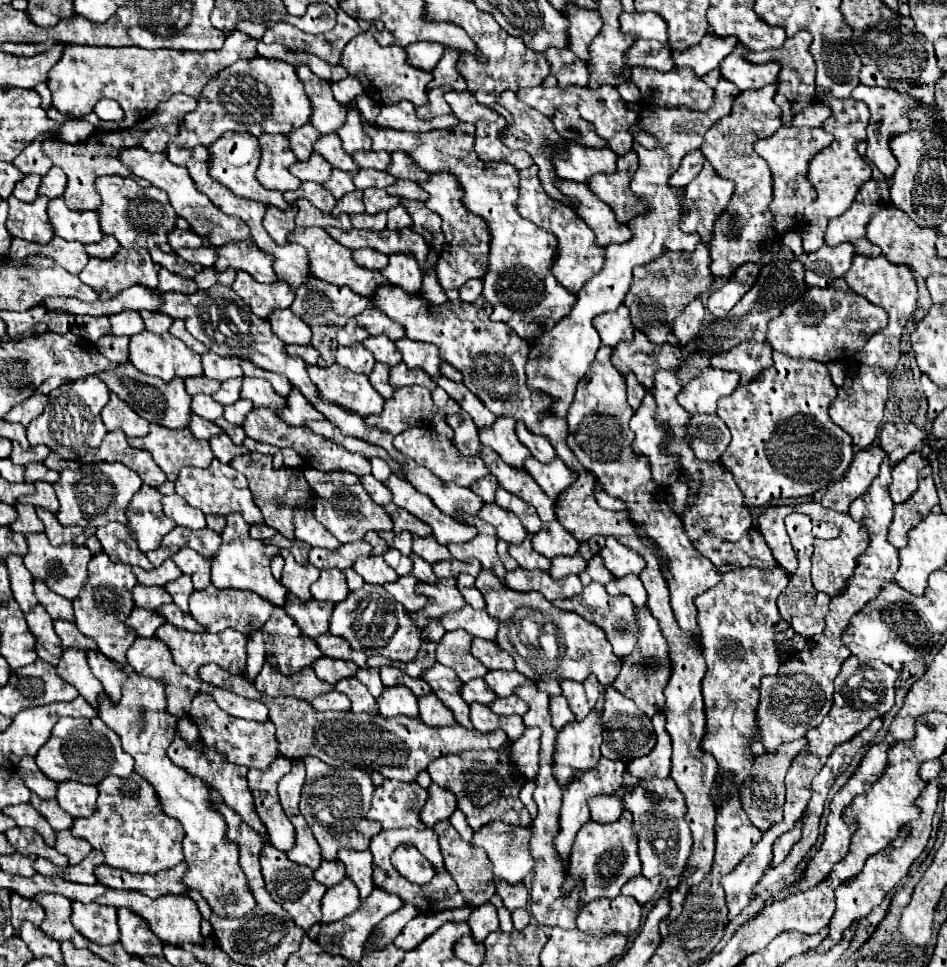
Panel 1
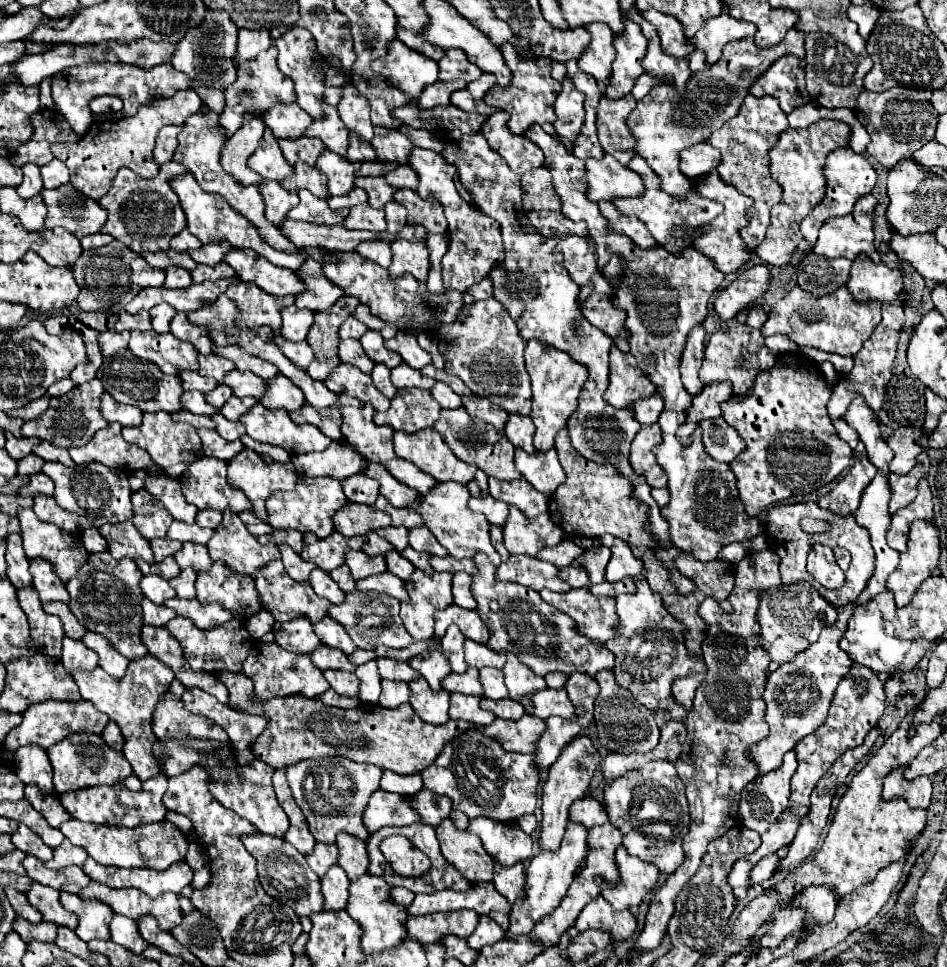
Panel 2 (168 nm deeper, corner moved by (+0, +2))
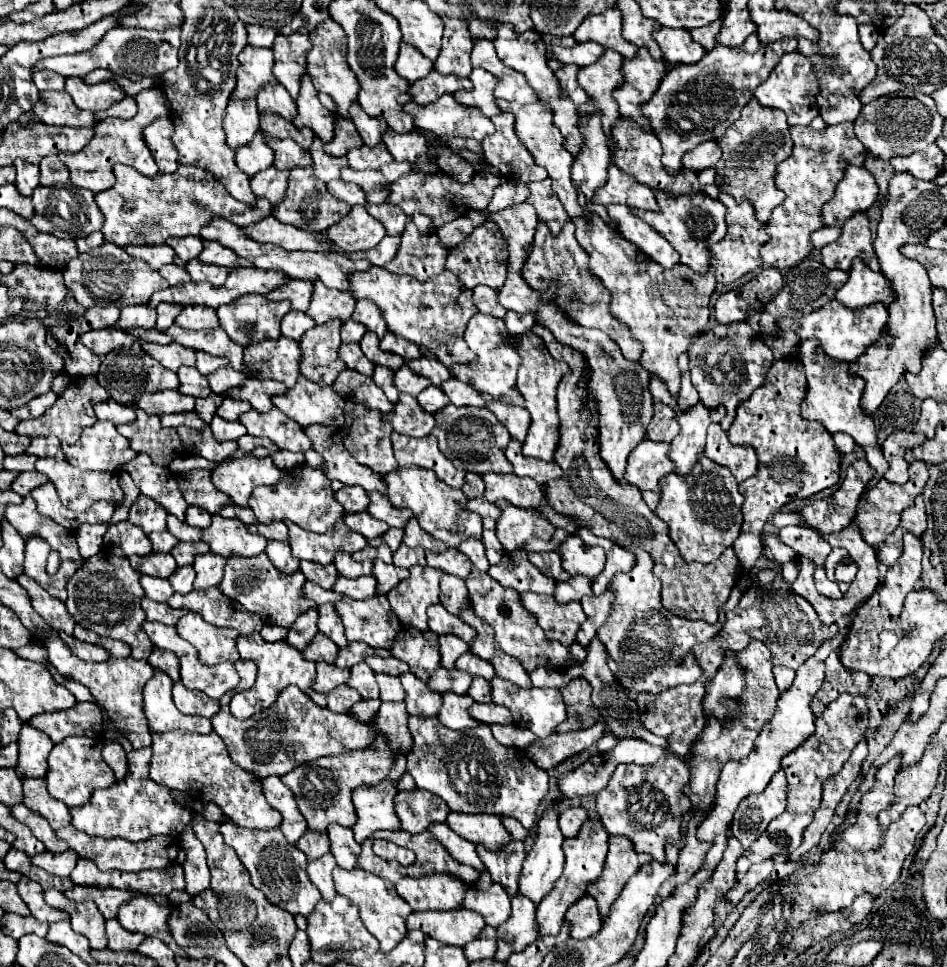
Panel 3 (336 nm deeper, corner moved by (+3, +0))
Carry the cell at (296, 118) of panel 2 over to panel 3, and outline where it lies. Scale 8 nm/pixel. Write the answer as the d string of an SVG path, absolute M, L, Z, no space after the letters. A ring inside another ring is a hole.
M280 83L264 85L258 91L256 99L258 99L258 111L262 111L262 113L272 111L288 121L292 121L292 115L296 115L296 103L288 95L288 91L284 91L284 87L280 87Z

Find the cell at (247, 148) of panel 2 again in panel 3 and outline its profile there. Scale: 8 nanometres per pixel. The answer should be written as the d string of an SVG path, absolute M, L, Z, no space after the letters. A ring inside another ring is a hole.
M230 99L224 115L224 131L228 137L230 149L236 149L238 145L250 143L254 135L260 131L258 125L258 109L256 99Z

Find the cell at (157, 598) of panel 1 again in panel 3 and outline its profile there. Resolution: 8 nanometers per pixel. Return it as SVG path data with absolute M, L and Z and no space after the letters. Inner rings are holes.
M142 575L142 587L146 591L146 597L154 599L154 601L168 601L174 593L172 585L168 579L160 579L160 577L148 577Z

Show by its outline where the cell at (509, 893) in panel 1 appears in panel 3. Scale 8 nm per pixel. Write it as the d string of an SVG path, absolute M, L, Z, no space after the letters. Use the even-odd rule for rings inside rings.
M510 839L508 845L504 845L498 851L488 851L482 845L476 845L478 857L484 861L484 867L492 875L496 883L500 883L510 897L516 895L516 883L520 879L520 863L526 859L524 843Z

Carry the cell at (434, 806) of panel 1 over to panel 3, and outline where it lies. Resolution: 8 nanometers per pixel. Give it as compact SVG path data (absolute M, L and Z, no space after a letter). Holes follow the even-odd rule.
M398 791L394 797L394 811L400 819L402 831L420 833L434 821L444 821L448 815L448 805L444 799L422 791Z

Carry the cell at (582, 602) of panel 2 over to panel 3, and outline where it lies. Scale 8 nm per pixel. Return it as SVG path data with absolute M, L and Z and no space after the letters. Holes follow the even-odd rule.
M522 593L520 603L528 613L538 619L538 625L544 629L548 641L560 641L564 647L570 647L576 639L576 631L584 623L586 615L582 605L566 603L560 605L550 595L536 595L536 593Z

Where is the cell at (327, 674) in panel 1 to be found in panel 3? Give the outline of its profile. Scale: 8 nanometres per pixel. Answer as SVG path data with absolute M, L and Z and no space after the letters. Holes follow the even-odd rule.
M318 633L318 635L314 635L312 643L302 651L302 655L308 661L316 661L316 659L322 657L326 663L334 663L334 659L338 655L338 647L328 637Z

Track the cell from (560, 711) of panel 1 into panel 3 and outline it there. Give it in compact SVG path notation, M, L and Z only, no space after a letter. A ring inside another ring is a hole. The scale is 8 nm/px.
M494 675L490 679L490 695L492 695L492 701L496 705L504 705L510 709L512 713L512 719L518 727L526 727L530 731L534 731L540 739L546 739L548 735L552 735L556 731L556 727L566 719L566 707L564 707L564 701L560 699L560 691L558 689L522 689L522 687L516 687L514 683L506 681L506 679L500 679L498 675Z

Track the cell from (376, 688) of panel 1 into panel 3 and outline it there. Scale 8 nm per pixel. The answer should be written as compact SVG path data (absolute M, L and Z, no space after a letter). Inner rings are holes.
M358 663L350 671L352 671L352 675L348 679L348 685L354 687L364 699L378 699L378 687L376 687L374 671L366 663Z

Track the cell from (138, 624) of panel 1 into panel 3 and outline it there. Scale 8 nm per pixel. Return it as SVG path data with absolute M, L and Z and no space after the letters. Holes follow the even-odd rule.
M148 597L142 599L142 609L146 611L148 621L160 621L164 625L176 625L178 619L188 613L188 609L172 609L168 603L158 603Z

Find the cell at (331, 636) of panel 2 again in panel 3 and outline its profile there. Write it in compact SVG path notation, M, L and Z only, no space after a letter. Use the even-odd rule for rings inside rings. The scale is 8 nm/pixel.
M320 605L320 619L318 619L318 629L330 637L338 647L344 647L346 639L344 639L344 625L338 617L338 611L334 609L334 605Z

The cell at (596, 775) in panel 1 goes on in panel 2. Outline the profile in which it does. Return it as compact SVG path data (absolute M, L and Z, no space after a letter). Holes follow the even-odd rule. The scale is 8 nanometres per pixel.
M569 821L561 847L557 851L541 851L537 857L531 859L529 869L527 869L527 901L519 901L519 905L513 907L511 927L505 933L507 937L531 933L535 921L539 921L539 917L545 917L547 913L551 913L551 909L555 909L555 905L559 905L559 901L567 893L567 889L581 865L579 861L583 861L587 855L585 851L587 851L587 827L583 827L581 823Z

